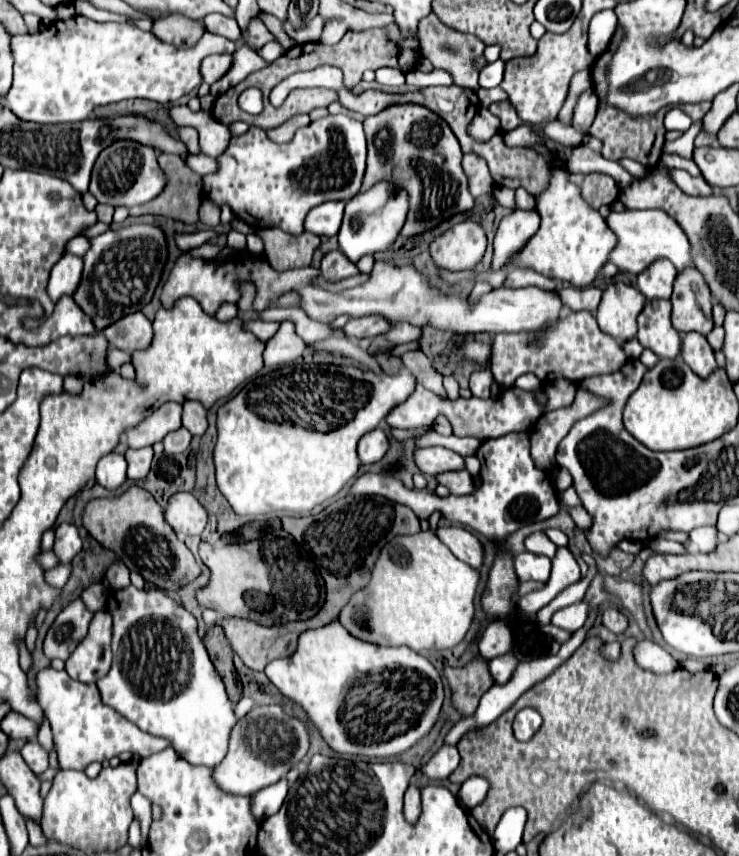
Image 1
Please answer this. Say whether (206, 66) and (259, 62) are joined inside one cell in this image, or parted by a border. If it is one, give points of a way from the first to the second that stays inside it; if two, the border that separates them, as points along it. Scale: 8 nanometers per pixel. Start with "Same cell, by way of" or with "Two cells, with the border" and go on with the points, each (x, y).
Two cells, with the border (211, 85), (214, 84), (216, 80), (219, 80), (222, 76), (224, 76), (226, 72), (228, 72), (230, 66), (232, 66), (232, 55)

